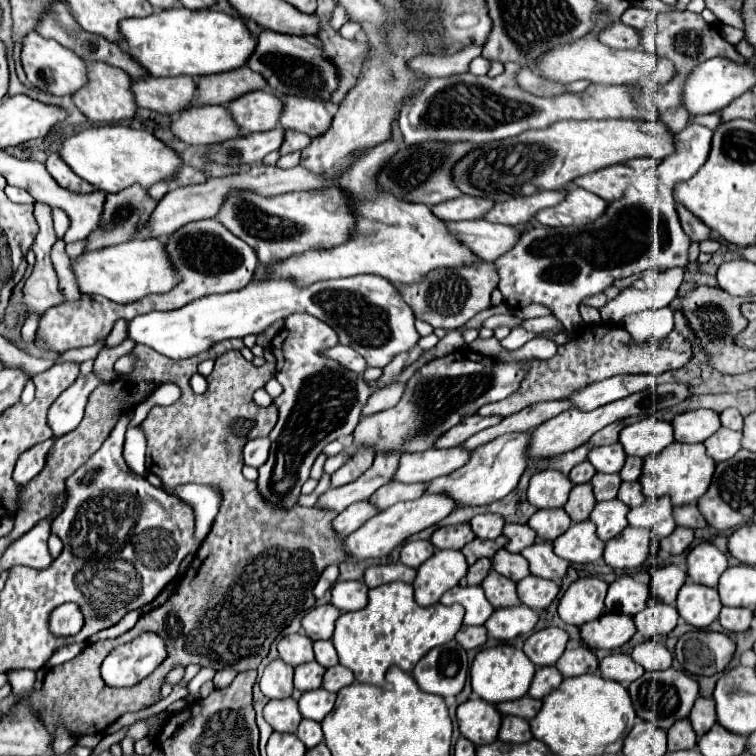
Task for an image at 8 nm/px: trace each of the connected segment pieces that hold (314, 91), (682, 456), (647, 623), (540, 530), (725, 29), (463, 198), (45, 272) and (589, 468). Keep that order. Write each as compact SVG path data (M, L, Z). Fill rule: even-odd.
M263 30L259 34L255 52L247 60L247 66L259 72L267 80L267 84L279 94L297 94L327 102L331 92L337 88L335 66L321 54L321 48L305 36L291 36L273 30Z
M673 442L663 452L647 456L643 466L643 492L649 498L669 496L675 506L697 502L709 488L711 478L715 472L715 462L705 454L705 444L683 444Z
M649 600L647 608L635 616L635 626L645 638L651 636L667 636L677 626L679 612L671 604L661 604L659 600Z
M563 508L537 510L529 518L529 526L537 532L539 538L543 538L543 540L555 540L563 532L567 532L567 528L571 526L571 518L567 516L567 512Z
M729 25L722 26L722 35L723 37L733 45L737 45L744 39L745 33L741 29L734 28Z
M461 194L459 198L453 198L449 202L441 202L441 204L433 206L431 212L439 220L445 220L445 222L447 220L477 220L491 206L493 206L493 200L485 200L485 198L475 198L475 196Z
M35 202L35 218L37 218L37 224L39 224L39 234L35 238L35 244L31 246L33 252L37 254L37 262L33 266L33 272L31 276L27 278L25 282L25 288L23 288L23 306L21 306L21 312L19 312L19 326L25 324L25 320L31 316L31 314L43 314L45 310L49 310L51 306L57 306L57 304L63 304L65 302L65 296L59 288L59 280L57 280L57 272L53 268L53 262L51 262L51 248L57 240L55 236L55 230L53 230L53 220L51 220L51 208L47 204L41 204L41 202Z
M581 462L581 464L577 464L573 470L571 470L571 474L569 474L569 478L571 478L571 482L573 484L585 484L585 482L589 482L593 476L595 476L595 468L593 468L593 464L591 462Z

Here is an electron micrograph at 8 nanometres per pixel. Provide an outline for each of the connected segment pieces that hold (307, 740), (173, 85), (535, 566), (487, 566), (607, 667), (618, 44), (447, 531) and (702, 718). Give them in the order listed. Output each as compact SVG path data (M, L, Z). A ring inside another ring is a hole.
M301 720L299 730L297 730L297 736L301 738L301 742L303 742L307 748L313 748L313 746L317 746L317 744L323 742L321 724L315 722L315 720Z
M141 76L139 80L133 80L131 92L139 108L177 116L183 108L189 108L189 102L195 94L195 82L189 76L175 76L165 80Z
M551 542L533 544L533 546L525 548L521 554L527 558L529 570L531 570L533 576L559 582L559 580L567 574L567 566L569 566L569 564L567 564L567 560L559 558L559 556L553 552Z
M481 558L481 560L477 560L473 566L469 566L469 572L467 572L467 576L465 576L465 580L467 580L467 584L481 584L483 580L485 580L485 576L489 574L489 570L491 570L491 560L489 558Z
M611 654L599 662L599 674L607 680L615 680L621 684L629 684L637 678L641 678L645 670L633 662L629 654Z
M613 22L607 28L603 28L597 34L597 40L609 44L611 48L625 48L625 50L633 50L641 46L639 32L633 30L631 26L625 26L623 22Z
M459 524L459 526L443 526L439 530L433 532L431 542L443 550L443 548L453 548L453 550L461 550L467 542L471 542L475 538L473 530L469 524Z
M697 698L695 706L689 714L689 720L691 720L691 726L697 736L703 736L705 732L709 732L709 728L713 728L713 724L717 722L713 698Z

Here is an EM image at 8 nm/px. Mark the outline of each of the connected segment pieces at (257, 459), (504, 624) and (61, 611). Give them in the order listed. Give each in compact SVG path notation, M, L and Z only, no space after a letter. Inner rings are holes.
M269 438L249 440L249 442L245 444L245 450L243 450L245 464L247 464L247 466L253 466L253 468L259 468L261 464L265 464L265 460L267 460L267 456L269 456L269 446L271 446L271 440L269 440Z
M519 604L509 608L497 608L485 622L485 628L489 636L497 640L511 640L519 634L531 632L537 620L539 620L539 614L535 610L531 610L525 604Z
M63 604L61 608L55 608L49 618L51 632L57 636L73 636L83 628L83 616L77 604Z

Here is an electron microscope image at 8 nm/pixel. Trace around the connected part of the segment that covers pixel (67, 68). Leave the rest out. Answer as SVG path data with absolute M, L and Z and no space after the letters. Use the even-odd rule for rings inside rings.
M29 32L23 42L21 42L21 62L23 70L33 86L37 86L43 92L55 94L55 96L65 96L77 92L81 86L85 86L87 76L85 76L85 62L65 46L61 46L55 40L47 40L39 36L37 32Z

